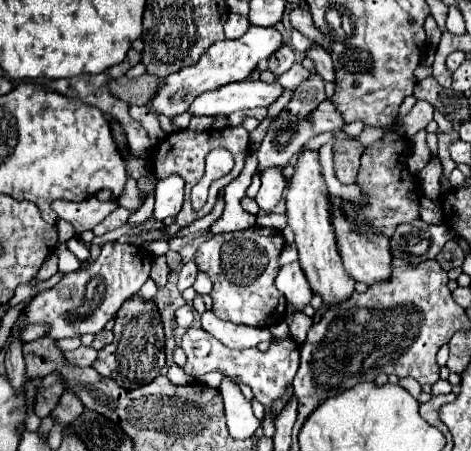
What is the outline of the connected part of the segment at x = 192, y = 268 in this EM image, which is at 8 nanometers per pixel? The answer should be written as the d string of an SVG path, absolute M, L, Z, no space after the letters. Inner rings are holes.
M187 262L187 264L181 268L181 272L179 272L179 282L177 282L179 292L183 292L183 290L187 290L189 286L193 286L195 276L197 276L197 264L195 264L195 262Z

